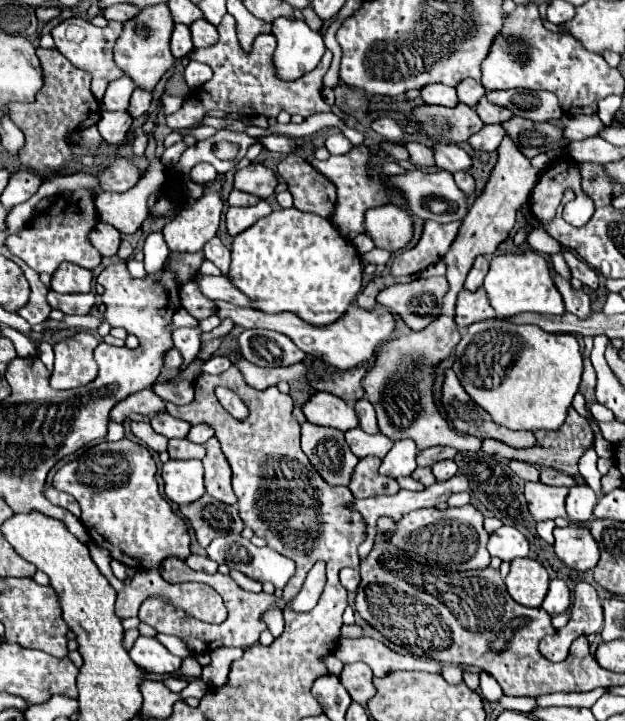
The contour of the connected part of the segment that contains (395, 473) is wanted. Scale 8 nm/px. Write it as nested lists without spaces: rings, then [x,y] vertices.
[[[401,439],[393,445],[393,449],[383,457],[381,461],[381,475],[387,477],[403,477],[403,475],[411,475],[415,465],[415,455],[417,455],[417,447],[411,439]]]

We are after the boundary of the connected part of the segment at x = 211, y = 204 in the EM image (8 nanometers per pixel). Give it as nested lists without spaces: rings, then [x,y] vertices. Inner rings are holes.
[[[205,193],[189,209],[181,209],[167,225],[163,227],[163,237],[169,245],[169,251],[177,253],[197,253],[203,251],[203,245],[217,235],[221,219],[223,201],[217,193]]]

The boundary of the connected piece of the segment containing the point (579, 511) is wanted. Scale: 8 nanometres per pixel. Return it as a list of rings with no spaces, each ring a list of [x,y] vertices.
[[[577,485],[567,495],[567,517],[573,525],[587,523],[597,505],[597,495],[589,485]]]

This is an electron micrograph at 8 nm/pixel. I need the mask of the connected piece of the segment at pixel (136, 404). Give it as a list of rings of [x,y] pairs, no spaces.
[[[145,389],[145,391],[133,393],[127,399],[119,401],[113,407],[109,421],[123,423],[133,413],[155,413],[155,411],[163,411],[163,409],[165,409],[165,401],[159,395],[155,395],[153,389]]]

